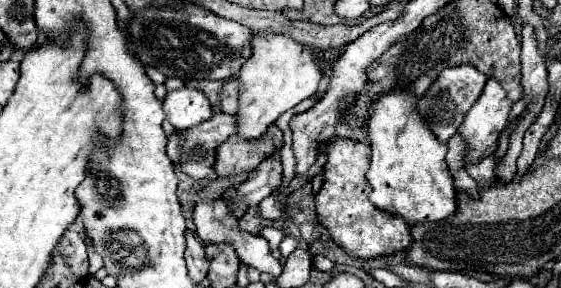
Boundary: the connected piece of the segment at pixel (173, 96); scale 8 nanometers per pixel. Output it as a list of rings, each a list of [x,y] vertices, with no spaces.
[[[184,85],[182,89],[170,91],[164,97],[162,105],[164,105],[166,119],[178,131],[196,127],[202,121],[212,117],[212,107],[210,107],[206,95],[202,91],[196,91],[196,89],[188,87],[188,85]]]

